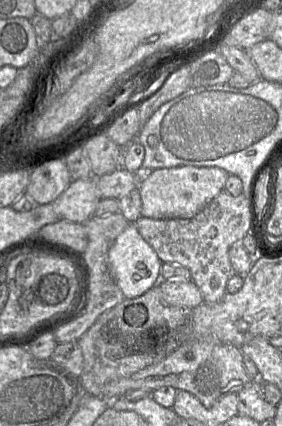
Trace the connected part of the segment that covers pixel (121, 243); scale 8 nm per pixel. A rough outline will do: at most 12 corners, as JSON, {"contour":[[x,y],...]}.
{"contour":[[132,223],[108,250],[126,298],[157,285],[162,263]]}

